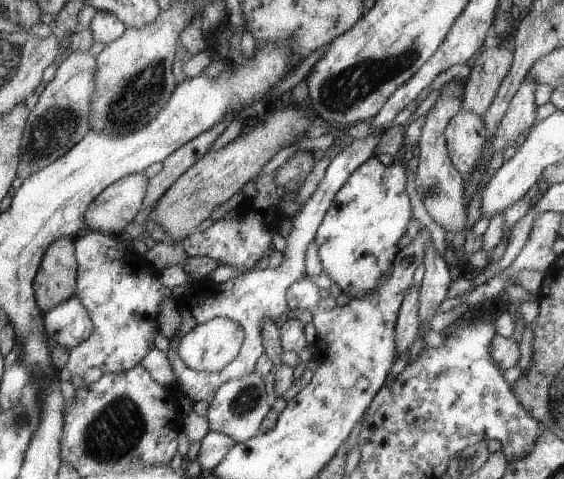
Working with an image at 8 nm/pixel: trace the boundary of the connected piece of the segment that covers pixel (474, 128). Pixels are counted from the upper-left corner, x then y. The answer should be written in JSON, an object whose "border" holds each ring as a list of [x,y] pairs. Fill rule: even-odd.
{"border":[[[460,109],[450,124],[446,126],[449,157],[454,168],[463,177],[469,177],[476,169],[486,142],[486,125],[484,120],[474,114]]]}

